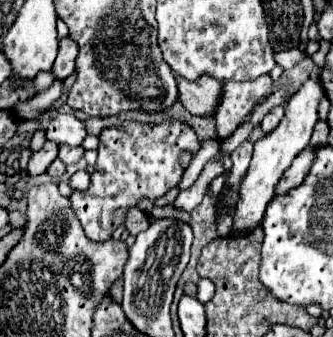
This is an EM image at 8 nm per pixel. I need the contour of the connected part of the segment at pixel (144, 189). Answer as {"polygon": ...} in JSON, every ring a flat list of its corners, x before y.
{"polygon":[[177,118,161,124,139,124,123,120,119,126,105,128,99,134,97,164,91,174,87,190,73,190,69,196,75,216,83,224,85,234,91,240,107,240,113,230,123,222,127,208,135,206,141,198,159,198,181,182,185,172,179,166,179,150,199,150,199,138,195,130]]}

